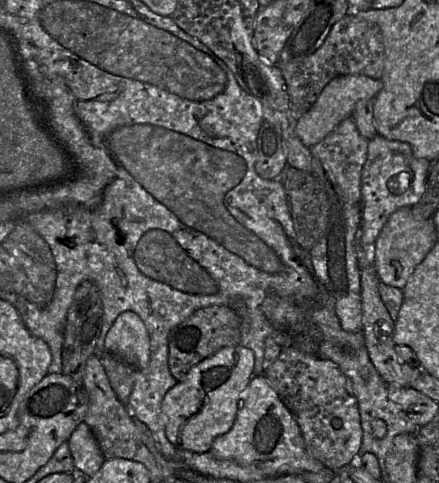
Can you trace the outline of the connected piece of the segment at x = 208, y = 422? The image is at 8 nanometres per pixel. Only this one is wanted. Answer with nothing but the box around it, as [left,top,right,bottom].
[161,344,254,453]

